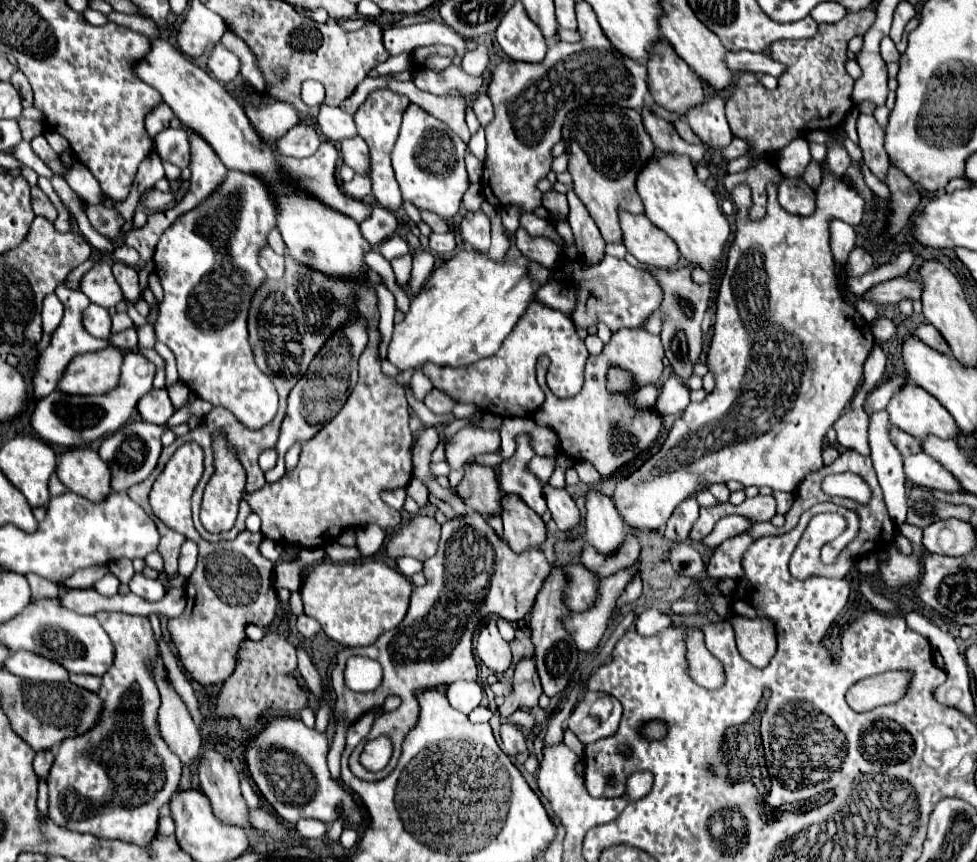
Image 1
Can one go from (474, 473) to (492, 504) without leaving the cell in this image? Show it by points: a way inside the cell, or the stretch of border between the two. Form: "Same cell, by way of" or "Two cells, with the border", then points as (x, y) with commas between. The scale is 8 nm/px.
Same cell, by way of (479, 490)

